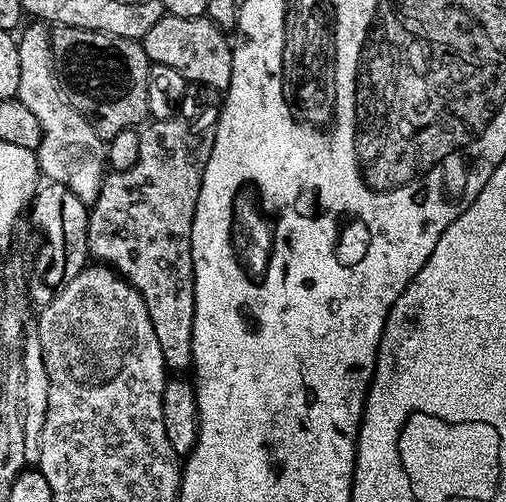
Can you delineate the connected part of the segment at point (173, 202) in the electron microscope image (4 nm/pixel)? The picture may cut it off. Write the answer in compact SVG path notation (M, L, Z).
M190 84L186 89L182 105L178 107L177 116L167 120L155 120L147 123L138 133L140 138L140 158L136 158L136 166L132 166L123 172L111 171L102 180L100 194L94 204L89 205L86 217L86 247L89 255L99 264L114 269L118 275L146 299L148 314L152 318L152 330L156 330L156 342L160 342L160 350L164 354L164 362L167 369L174 374L182 372L191 367L192 364L192 326L194 325L194 267L192 266L192 218L196 214L196 202L200 198L200 186L204 178L204 166L208 166L208 158L212 154L212 146L218 129L218 119L222 113L223 97L219 89L209 88L203 84Z

